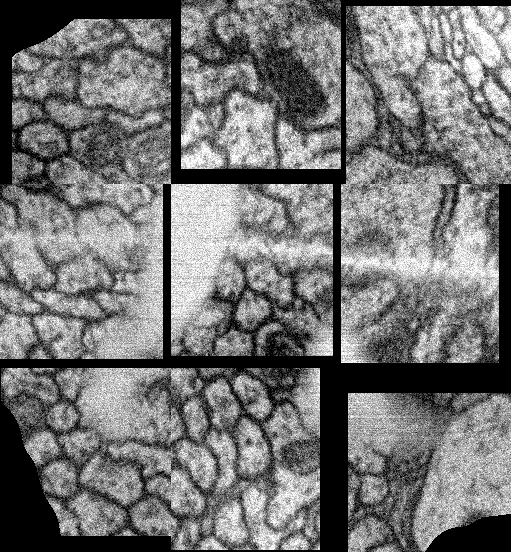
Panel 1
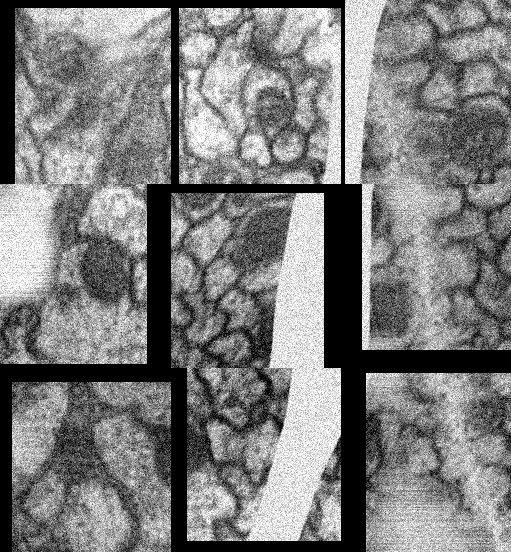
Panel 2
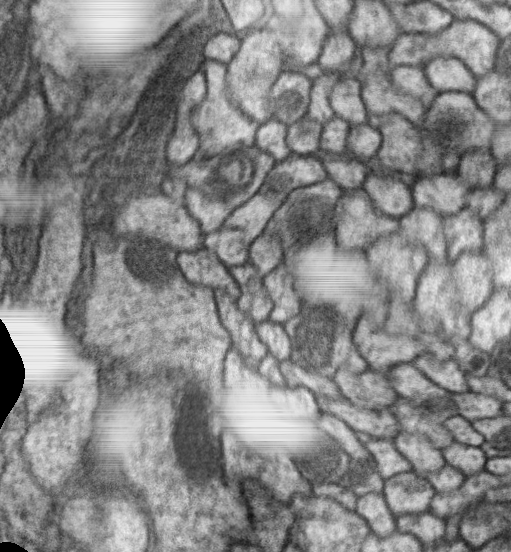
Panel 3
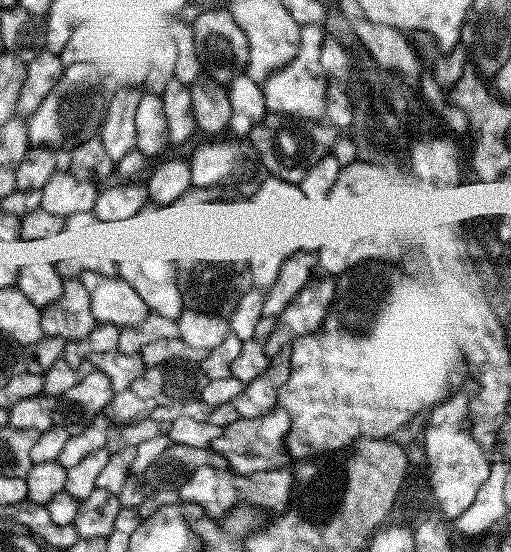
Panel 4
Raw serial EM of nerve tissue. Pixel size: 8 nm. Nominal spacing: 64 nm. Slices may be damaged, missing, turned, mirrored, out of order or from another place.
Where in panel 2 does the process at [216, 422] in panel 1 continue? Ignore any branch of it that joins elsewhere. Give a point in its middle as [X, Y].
[288, 149]

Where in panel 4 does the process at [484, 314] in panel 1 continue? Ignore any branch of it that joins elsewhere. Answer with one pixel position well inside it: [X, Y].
[486, 119]

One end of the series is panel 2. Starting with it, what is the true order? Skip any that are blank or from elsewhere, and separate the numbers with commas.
2, 4, 3, 1

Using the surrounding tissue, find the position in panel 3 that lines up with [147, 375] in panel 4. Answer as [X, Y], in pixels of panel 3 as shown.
[346, 347]

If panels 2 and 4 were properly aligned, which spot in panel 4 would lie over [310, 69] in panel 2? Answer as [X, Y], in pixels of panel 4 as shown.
[175, 17]

